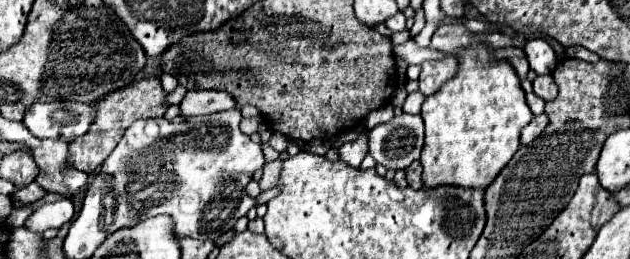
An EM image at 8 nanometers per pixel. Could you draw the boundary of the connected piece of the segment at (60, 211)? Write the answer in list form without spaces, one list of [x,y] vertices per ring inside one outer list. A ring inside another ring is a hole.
[[[59,199],[55,203],[43,203],[39,205],[31,217],[25,221],[25,227],[33,233],[43,233],[49,227],[61,227],[67,221],[71,221],[75,213],[75,207],[69,199]]]

